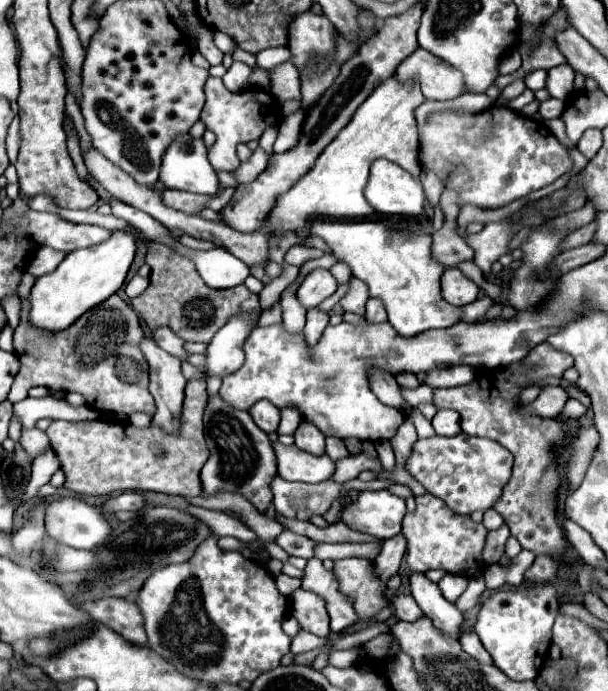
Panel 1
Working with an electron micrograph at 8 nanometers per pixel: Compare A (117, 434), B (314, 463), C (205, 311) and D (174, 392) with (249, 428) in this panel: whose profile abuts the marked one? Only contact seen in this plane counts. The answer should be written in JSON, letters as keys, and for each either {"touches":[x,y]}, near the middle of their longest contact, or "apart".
{"A":{"touches":[206,444]},"B":{"touches":[275,457]},"C":"apart","D":"apart"}

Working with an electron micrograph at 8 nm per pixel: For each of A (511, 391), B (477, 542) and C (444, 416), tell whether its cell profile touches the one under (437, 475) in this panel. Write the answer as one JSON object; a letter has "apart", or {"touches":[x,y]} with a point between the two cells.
{"A":{"touches":[506,450]},"B":{"touches":[446,505]},"C":{"touches":[447,436]}}

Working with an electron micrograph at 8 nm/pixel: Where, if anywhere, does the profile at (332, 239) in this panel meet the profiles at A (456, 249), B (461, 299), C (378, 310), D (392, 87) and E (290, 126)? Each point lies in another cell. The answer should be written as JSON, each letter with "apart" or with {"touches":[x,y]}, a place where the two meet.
{"A":{"touches":[433,256]},"B":{"touches":[442,295]},"C":{"touches":[382,304]},"D":{"touches":[335,219]},"E":"apart"}

